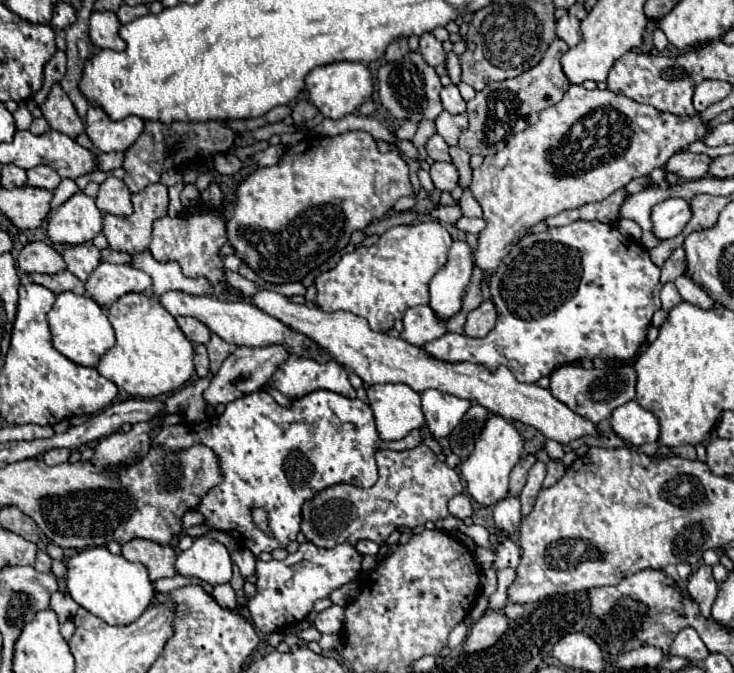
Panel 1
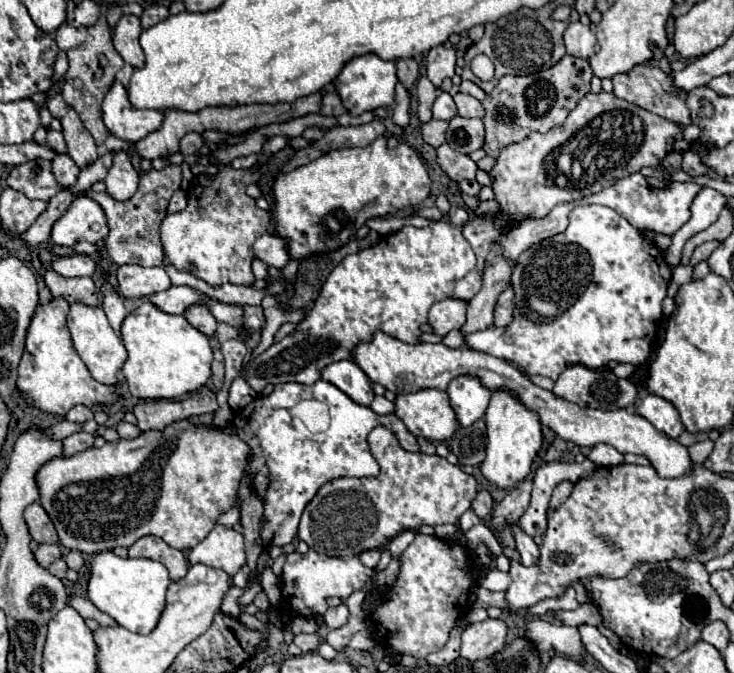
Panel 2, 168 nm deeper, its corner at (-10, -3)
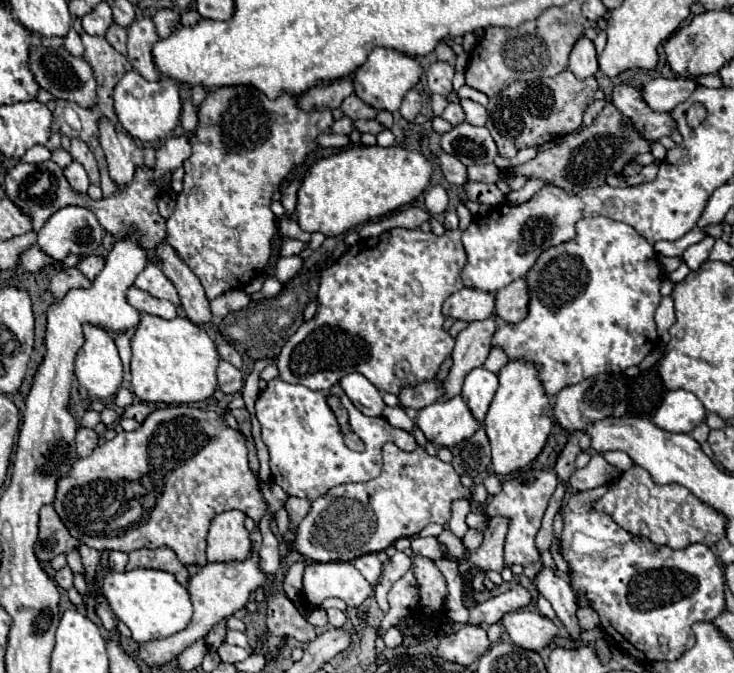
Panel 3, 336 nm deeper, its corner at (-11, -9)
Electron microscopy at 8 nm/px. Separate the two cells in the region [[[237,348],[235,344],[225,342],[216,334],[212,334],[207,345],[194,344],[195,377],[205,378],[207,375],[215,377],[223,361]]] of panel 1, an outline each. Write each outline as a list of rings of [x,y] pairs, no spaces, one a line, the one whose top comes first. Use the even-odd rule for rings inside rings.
[[[212,334],[209,343],[206,345],[210,360],[211,377],[217,375],[217,371],[219,371],[219,367],[221,367],[223,361],[225,361],[225,359],[227,359],[227,357],[237,348],[238,347],[235,346],[235,344],[229,344],[229,342],[225,342],[225,340],[216,336],[216,334]]]
[[[194,344],[194,366],[195,366],[195,377],[205,378],[210,373],[210,360],[208,357],[206,345]]]

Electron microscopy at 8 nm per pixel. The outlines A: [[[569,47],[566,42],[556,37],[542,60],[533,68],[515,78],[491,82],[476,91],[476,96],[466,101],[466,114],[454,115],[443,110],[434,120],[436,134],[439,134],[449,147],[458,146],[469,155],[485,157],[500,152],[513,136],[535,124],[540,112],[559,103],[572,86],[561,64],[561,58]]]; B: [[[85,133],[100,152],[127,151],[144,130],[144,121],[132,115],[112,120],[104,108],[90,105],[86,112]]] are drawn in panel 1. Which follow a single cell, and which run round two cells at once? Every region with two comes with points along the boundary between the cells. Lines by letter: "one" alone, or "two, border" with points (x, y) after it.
A: two, border (467, 113), (467, 127), (458, 136), (458, 145)
B: one

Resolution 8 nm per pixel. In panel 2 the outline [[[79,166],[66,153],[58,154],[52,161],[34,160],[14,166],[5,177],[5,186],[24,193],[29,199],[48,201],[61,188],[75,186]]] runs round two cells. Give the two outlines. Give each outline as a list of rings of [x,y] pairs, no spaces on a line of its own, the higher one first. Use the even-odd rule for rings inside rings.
[[[62,153],[53,158],[52,173],[60,187],[70,188],[75,186],[80,168],[71,160],[69,155]]]
[[[47,160],[27,161],[23,165],[14,166],[5,177],[5,186],[24,193],[29,199],[45,201],[54,197],[62,188],[52,173],[52,161]]]

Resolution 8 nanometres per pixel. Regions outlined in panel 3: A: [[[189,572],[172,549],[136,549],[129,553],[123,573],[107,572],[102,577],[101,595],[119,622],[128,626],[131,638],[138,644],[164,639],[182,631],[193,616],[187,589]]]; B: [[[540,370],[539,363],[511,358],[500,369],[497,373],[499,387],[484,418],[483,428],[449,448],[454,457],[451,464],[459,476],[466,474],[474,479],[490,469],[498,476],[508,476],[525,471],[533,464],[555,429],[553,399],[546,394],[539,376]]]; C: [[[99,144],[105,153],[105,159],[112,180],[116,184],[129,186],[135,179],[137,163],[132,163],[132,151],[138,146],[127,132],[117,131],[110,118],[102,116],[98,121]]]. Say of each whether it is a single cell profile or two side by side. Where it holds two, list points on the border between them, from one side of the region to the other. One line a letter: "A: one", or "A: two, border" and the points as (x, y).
A: two, border (125, 570), (140, 567), (165, 570), (186, 586)
B: two, border (484, 428), (490, 445), (491, 468)
C: one

